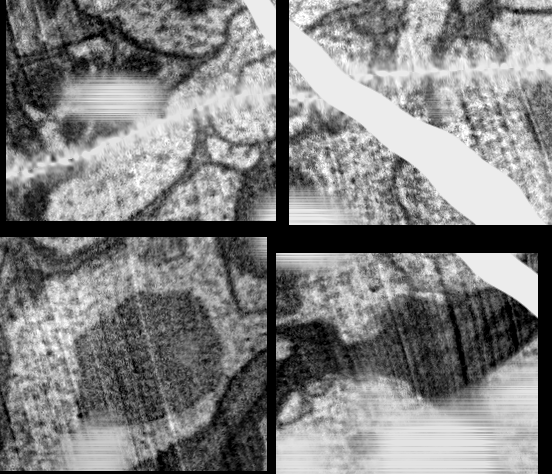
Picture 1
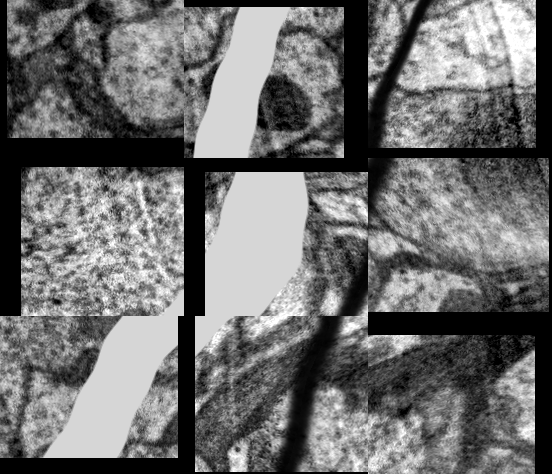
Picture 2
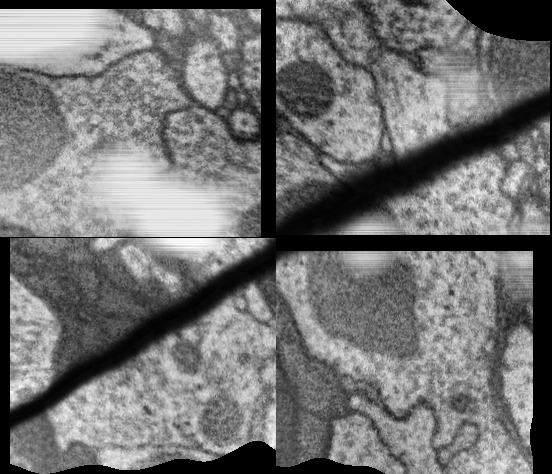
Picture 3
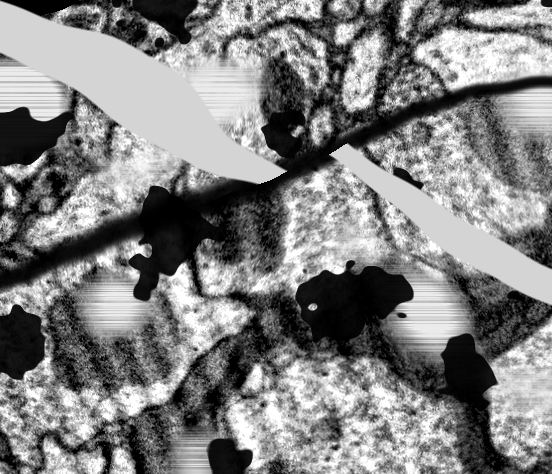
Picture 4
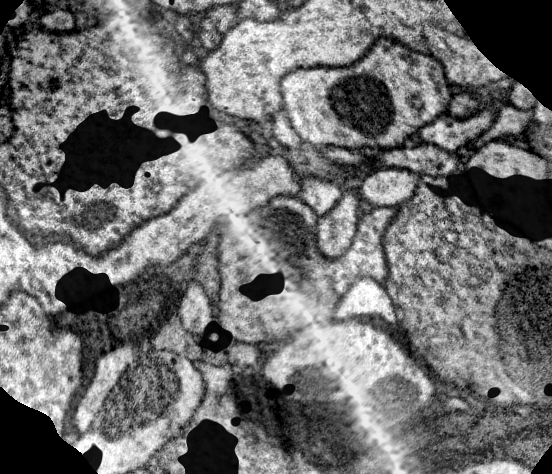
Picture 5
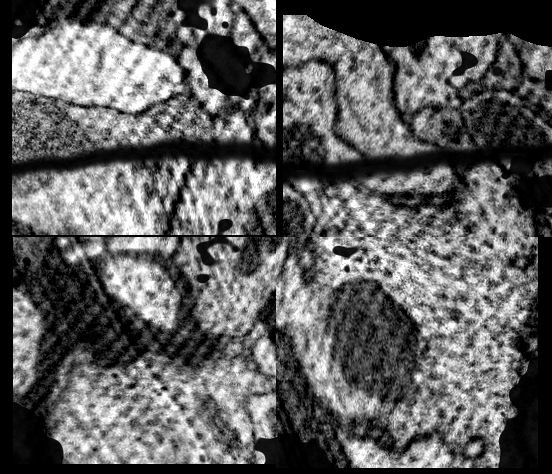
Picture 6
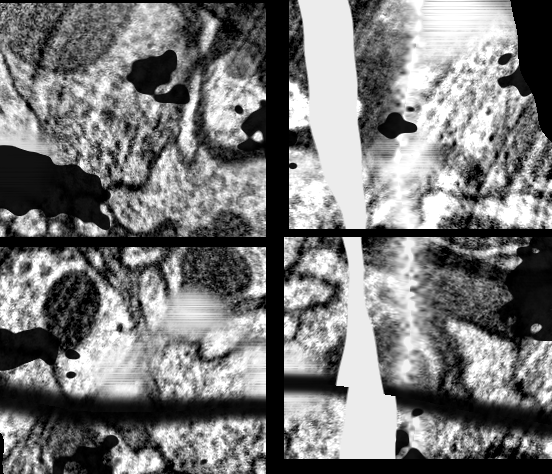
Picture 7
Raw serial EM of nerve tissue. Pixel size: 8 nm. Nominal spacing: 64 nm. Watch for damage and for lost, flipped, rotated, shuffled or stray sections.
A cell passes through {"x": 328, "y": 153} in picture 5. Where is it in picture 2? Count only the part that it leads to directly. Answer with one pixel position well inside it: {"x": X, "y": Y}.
{"x": 317, "y": 145}

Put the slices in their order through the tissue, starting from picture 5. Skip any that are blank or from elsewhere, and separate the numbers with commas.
5, 2, 7, 6, 3, 4, 1

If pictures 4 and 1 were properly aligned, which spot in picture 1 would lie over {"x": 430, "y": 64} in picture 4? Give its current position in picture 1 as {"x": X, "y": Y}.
{"x": 485, "y": 37}

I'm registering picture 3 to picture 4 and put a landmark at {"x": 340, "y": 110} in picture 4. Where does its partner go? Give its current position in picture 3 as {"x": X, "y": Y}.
{"x": 222, "y": 97}

